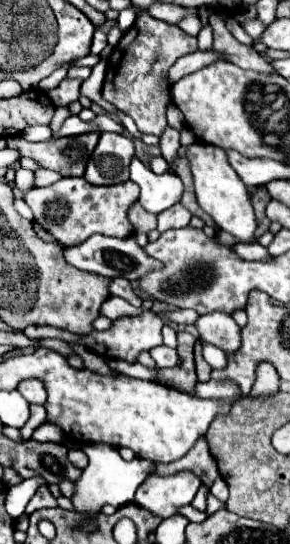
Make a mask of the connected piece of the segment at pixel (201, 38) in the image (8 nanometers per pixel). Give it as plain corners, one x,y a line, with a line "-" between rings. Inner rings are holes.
206,25
202,27
202,31
198,33
198,49
200,51
208,51
212,47
212,29

